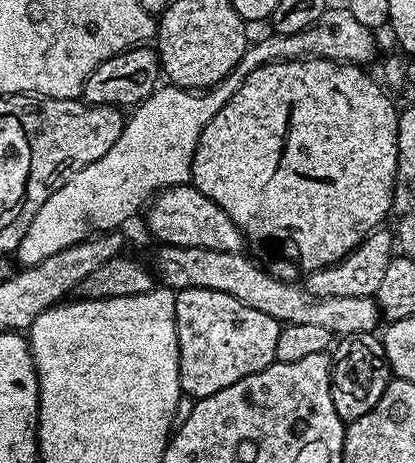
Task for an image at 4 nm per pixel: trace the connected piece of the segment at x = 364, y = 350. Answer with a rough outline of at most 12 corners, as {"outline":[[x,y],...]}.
{"outline":[[376,332],[339,337],[330,394],[340,419],[362,418],[389,380]]}

